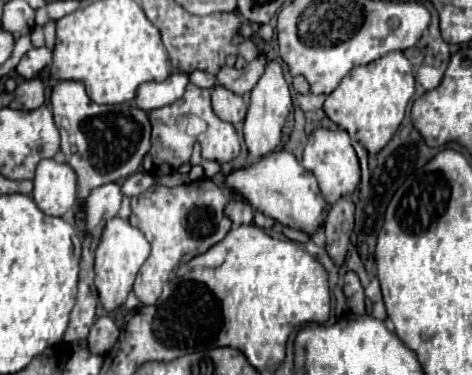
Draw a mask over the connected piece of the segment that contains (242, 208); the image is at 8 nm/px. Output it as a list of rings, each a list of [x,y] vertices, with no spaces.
[[[231,200],[225,206],[225,216],[233,222],[233,226],[251,224],[253,222],[253,208],[245,200]]]

